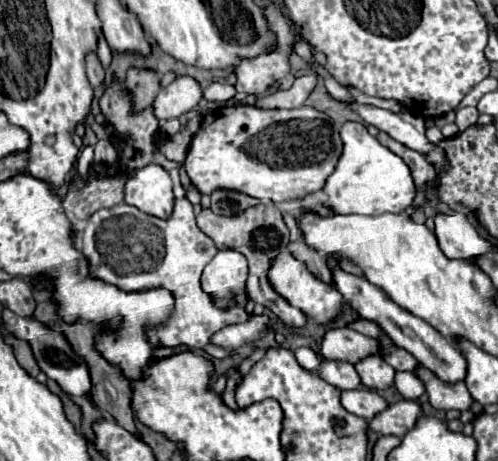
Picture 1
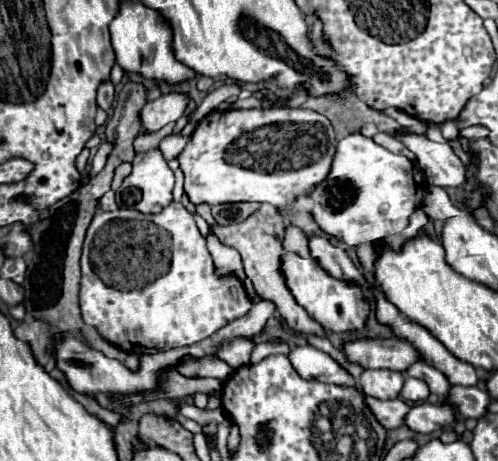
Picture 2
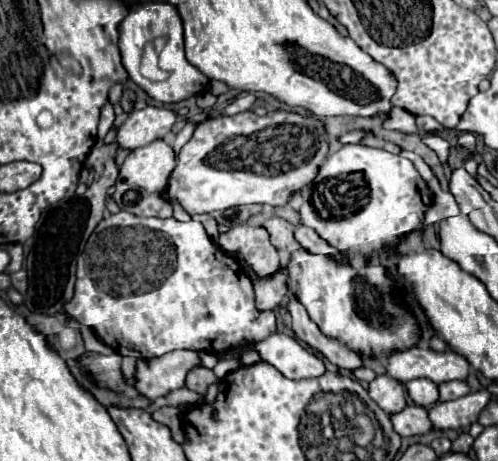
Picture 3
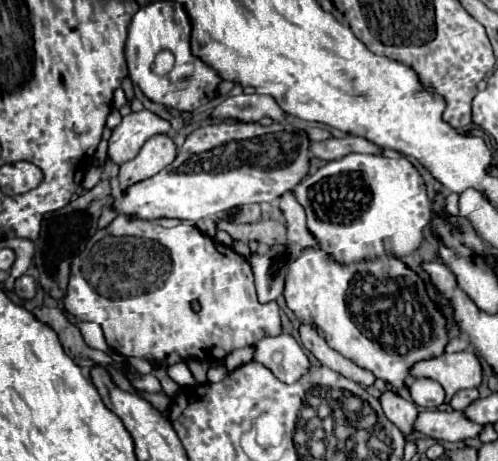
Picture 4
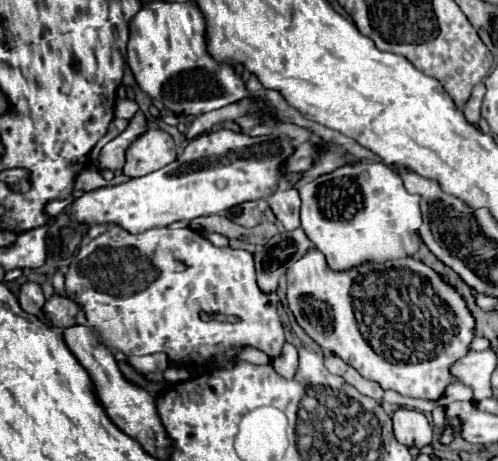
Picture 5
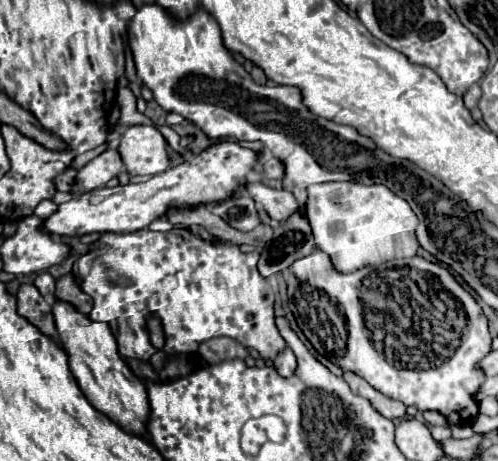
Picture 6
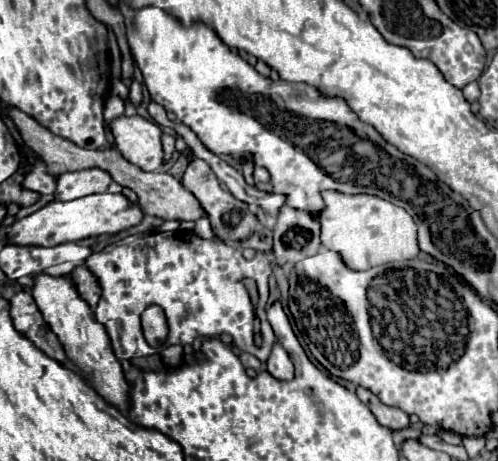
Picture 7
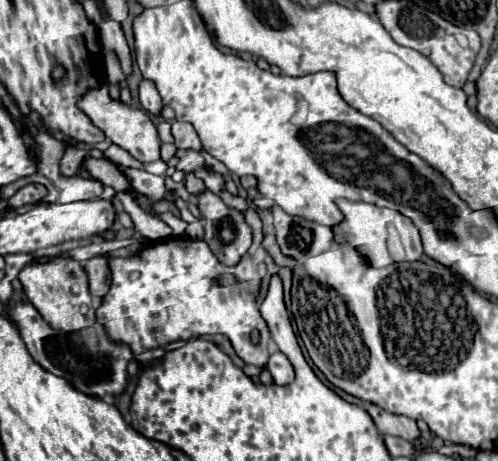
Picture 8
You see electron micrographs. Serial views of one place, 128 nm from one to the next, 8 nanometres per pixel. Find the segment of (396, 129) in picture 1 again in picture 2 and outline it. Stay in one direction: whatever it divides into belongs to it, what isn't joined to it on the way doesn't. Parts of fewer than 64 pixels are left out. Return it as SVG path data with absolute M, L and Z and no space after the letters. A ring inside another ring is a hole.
M400 128L396 138L416 154L418 168L422 170L428 184L462 188L466 182L466 170L462 160L454 154L450 144L436 144L422 134L414 134L408 128Z

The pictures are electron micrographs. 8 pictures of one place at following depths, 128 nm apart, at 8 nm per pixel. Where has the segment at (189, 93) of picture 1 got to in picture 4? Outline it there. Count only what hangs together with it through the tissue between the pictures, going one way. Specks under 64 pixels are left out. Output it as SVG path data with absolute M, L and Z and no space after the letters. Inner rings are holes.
M150 110L132 112L124 116L120 126L112 130L112 136L108 140L110 160L116 164L124 164L132 160L148 138L156 134L168 134L168 130L170 130L170 122Z

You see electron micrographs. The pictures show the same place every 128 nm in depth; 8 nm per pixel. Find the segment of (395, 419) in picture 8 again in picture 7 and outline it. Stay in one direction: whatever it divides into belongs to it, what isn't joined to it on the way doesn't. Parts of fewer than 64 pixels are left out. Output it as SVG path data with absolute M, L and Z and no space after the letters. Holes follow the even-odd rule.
M358 386L356 388L356 396L372 410L372 414L378 418L378 422L390 430L400 430L400 428L406 428L410 424L408 420L408 414L400 408L394 408L394 406L386 406L378 400L376 394L372 394L370 390Z

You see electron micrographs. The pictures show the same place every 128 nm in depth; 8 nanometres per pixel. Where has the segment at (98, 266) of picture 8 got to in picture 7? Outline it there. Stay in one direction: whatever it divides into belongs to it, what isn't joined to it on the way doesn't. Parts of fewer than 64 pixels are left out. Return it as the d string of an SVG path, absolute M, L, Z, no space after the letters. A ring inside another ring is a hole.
M76 266L70 272L70 280L74 282L80 298L84 298L90 308L96 308L100 298L100 286L98 286L98 280L92 276L92 272L88 272L88 268L84 266Z

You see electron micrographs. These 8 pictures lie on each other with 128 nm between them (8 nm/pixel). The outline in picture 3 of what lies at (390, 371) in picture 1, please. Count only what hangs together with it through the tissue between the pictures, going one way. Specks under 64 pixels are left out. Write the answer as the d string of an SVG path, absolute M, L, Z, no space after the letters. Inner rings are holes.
M384 374L376 376L368 384L368 394L388 414L400 412L400 408L404 408L404 404L406 404L404 384L398 380L392 380L390 376L384 376Z

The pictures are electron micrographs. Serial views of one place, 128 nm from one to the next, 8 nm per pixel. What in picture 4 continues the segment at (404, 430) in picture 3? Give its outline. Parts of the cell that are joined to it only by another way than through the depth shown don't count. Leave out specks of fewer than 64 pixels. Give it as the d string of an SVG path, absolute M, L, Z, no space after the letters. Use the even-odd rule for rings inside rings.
M422 410L414 422L414 432L426 434L434 440L446 440L446 442L476 438L480 430L482 430L480 424L472 424L458 410L452 410L452 412Z

